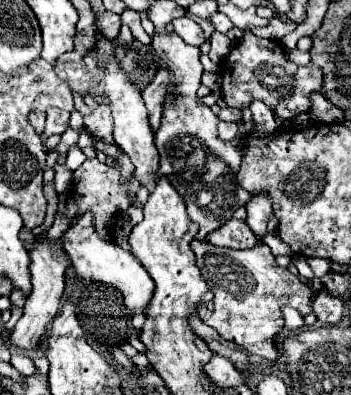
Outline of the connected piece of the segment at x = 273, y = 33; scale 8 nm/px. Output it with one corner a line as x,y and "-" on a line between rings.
276,17
270,19
270,23
265,27
250,27
249,30
258,37
268,38
271,40
281,40
283,36
292,32
297,24
288,20
282,22

